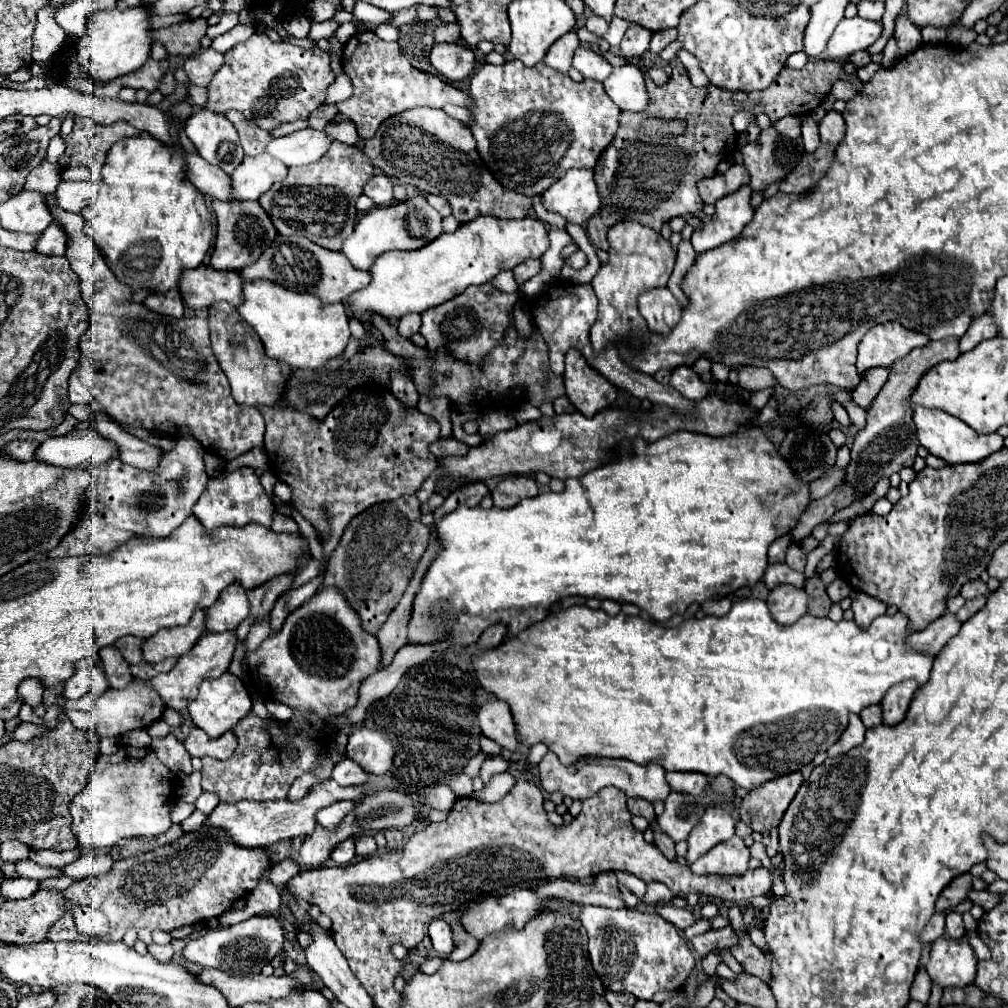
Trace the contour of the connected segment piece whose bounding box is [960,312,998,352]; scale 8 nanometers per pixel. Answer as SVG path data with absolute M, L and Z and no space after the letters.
M986 312L986 314L974 318L970 328L968 328L968 332L960 338L960 352L968 352L976 344L980 344L984 338L996 338L996 336L998 336L996 322L994 322L992 314Z

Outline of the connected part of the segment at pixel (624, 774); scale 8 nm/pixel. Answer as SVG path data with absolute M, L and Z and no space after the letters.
M546 754L542 762L538 764L538 774L540 774L540 784L546 792L556 792L560 790L564 796L570 796L574 800L586 800L600 792L606 786L616 786L620 788L628 798L644 798L648 802L664 800L672 790L664 778L666 770L658 764L648 764L640 766L628 760L610 760L610 758L582 758L574 766L560 766L558 758L554 754Z

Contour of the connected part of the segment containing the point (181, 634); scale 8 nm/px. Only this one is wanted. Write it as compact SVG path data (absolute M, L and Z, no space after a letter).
M196 610L186 626L162 628L152 638L144 640L140 646L142 660L156 664L168 656L180 658L198 642L198 638L204 634L204 630L206 630L204 610Z

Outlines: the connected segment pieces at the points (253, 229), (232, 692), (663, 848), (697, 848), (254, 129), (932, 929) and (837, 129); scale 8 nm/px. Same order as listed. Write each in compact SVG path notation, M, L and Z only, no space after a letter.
M216 200L212 208L216 214L216 244L212 252L212 268L216 270L240 270L244 266L254 264L260 258L260 254L268 246L272 246L272 242L278 238L278 232L270 216L258 202L248 202L248 200L220 202Z
M226 672L216 680L202 682L198 698L194 700L194 704L188 706L188 712L190 712L192 722L198 728L202 728L206 734L210 734L210 738L218 738L224 732L232 730L242 716L248 716L250 708L252 708L252 700L250 700L250 694L246 690L244 682L238 676Z
M656 820L650 822L650 828L652 828L652 832L654 832L654 844L658 846L658 850L660 850L668 860L674 860L674 858L676 858L674 840L672 840L670 836L666 836L666 834L660 830L660 826L658 826Z
M712 808L712 812L706 812L702 822L694 826L686 840L686 862L692 864L698 856L706 854L716 844L726 842L730 836L734 836L734 820L722 808Z
M230 110L226 112L226 118L236 126L238 134L240 134L240 142L242 142L242 148L248 156L256 156L256 154L262 154L266 144L270 142L270 134L258 126L254 126L250 120L246 120L242 114Z
M936 912L936 914L932 916L930 924L928 924L928 930L924 928L924 930L920 932L920 942L922 942L922 946L932 944L932 942L924 942L924 940L926 940L926 934L928 934L928 938L934 938L934 936L940 938L940 936L944 934L944 914L942 914L942 912Z
M830 110L820 122L820 140L830 144L840 144L844 138L844 118L836 110Z

